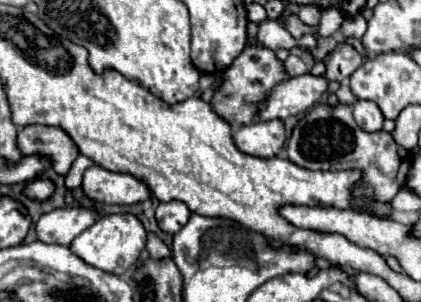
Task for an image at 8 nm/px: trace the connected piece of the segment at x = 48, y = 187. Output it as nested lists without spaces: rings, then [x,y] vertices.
[[[33,180],[31,184],[27,184],[25,188],[25,194],[29,198],[37,198],[37,200],[45,200],[53,194],[53,182],[51,180]]]

